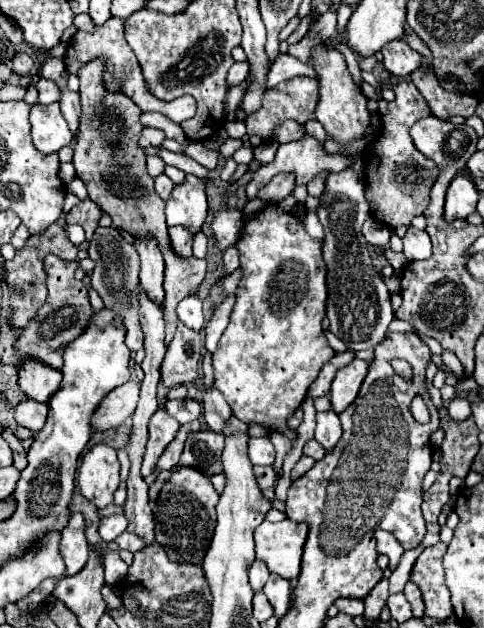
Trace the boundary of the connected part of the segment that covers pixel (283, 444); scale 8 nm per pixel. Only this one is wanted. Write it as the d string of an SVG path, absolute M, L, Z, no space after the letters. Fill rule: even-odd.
M271 433L269 439L271 439L271 443L273 443L275 451L277 451L277 459L275 459L275 463L273 463L273 469L275 469L275 471L281 471L283 457L285 457L287 451L291 449L291 439L287 439L287 437L281 435L281 433Z

